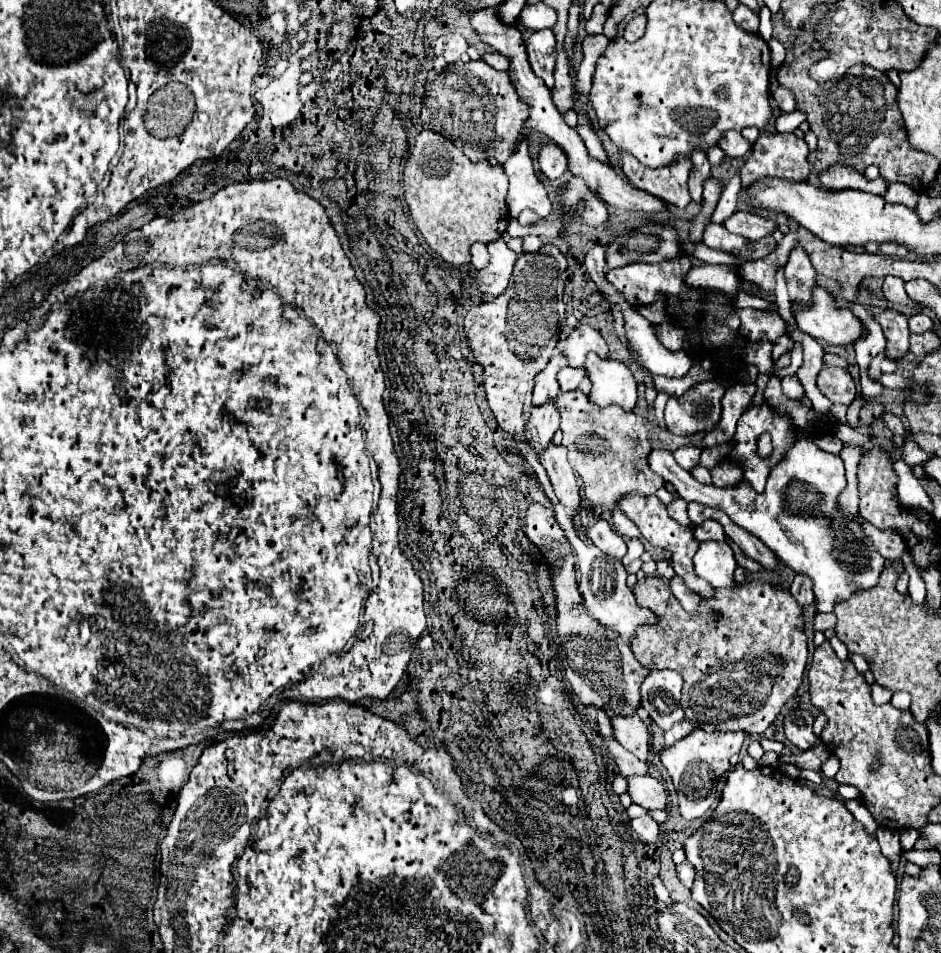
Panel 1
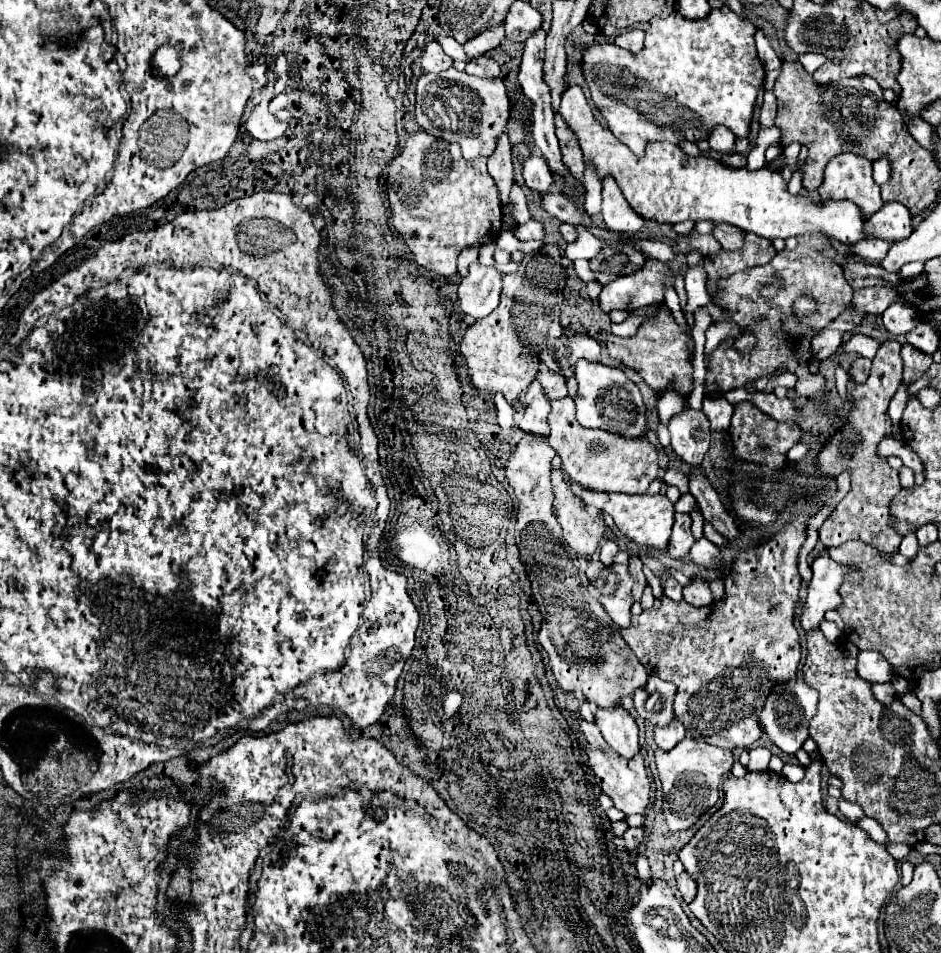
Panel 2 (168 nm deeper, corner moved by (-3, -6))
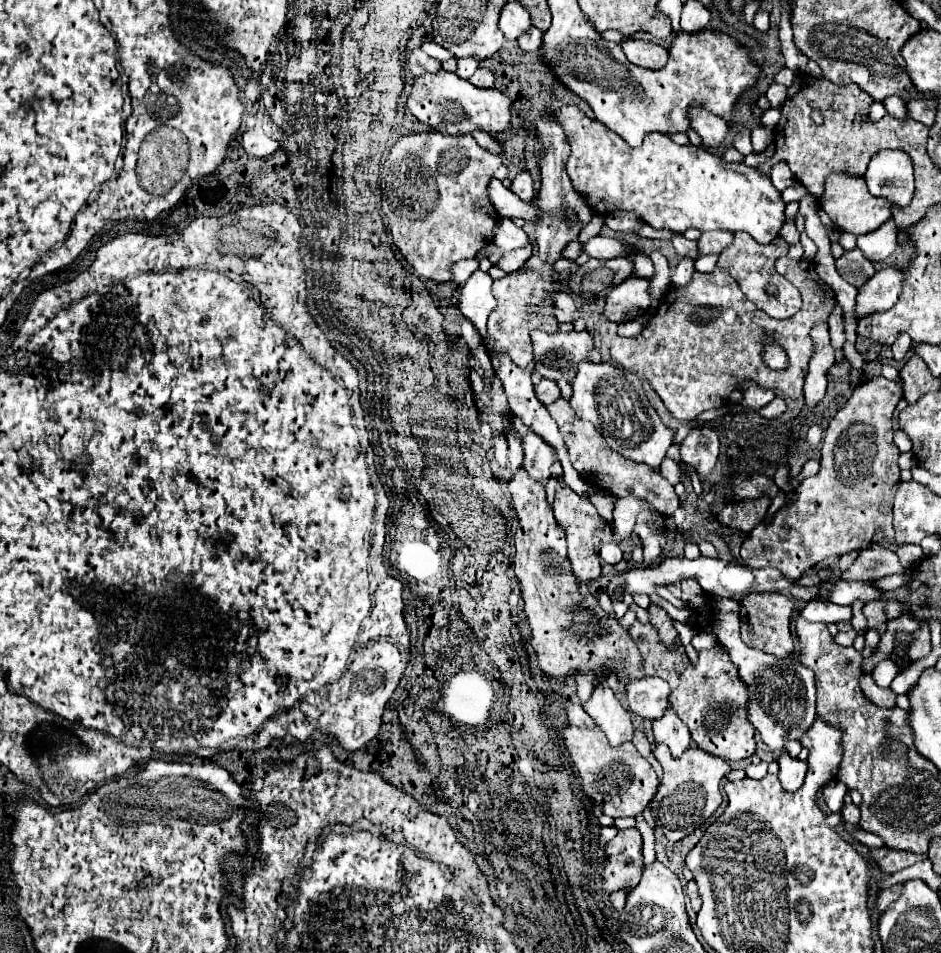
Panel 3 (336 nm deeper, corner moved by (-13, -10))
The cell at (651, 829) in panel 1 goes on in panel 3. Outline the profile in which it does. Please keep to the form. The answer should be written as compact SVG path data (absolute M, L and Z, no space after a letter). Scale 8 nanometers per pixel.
M637 828L621 830L611 842L607 842L607 864L603 872L603 890L607 894L637 886L643 872L643 838Z

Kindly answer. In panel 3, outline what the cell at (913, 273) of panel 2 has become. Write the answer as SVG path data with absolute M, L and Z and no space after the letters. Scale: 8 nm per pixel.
M889 218L879 230L873 230L871 234L857 238L857 248L869 258L871 262L881 262L887 256L891 256L897 250L903 250L905 246L899 242L899 230L895 226L895 220Z

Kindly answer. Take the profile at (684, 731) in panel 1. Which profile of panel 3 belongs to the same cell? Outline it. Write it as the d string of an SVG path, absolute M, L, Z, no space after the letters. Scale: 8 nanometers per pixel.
M669 708L663 718L653 722L653 734L657 744L665 744L673 756L681 756L691 746L689 728L677 718L677 714Z

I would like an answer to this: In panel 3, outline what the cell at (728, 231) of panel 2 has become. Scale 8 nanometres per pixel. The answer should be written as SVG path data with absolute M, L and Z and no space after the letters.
M723 230L703 232L703 236L699 238L699 252L701 252L701 254L719 254L719 252L725 250L731 242L733 242L733 234L727 234L727 232L723 232Z

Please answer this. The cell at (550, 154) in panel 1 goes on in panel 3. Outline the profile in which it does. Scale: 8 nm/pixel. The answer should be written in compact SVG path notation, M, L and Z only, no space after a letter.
M525 170L525 172L521 172L521 174L517 174L515 176L515 180L513 180L513 184L511 184L511 190L517 194L517 196L521 196L523 200L533 200L535 198L535 182L533 182L533 178L531 178L531 174Z

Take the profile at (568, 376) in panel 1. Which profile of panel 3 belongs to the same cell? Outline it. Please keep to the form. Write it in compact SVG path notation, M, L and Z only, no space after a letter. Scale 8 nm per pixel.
M539 378L535 382L535 394L541 398L541 402L545 406L549 406L551 402L555 402L555 400L561 398L561 390L559 390L557 382L549 380L549 378Z

